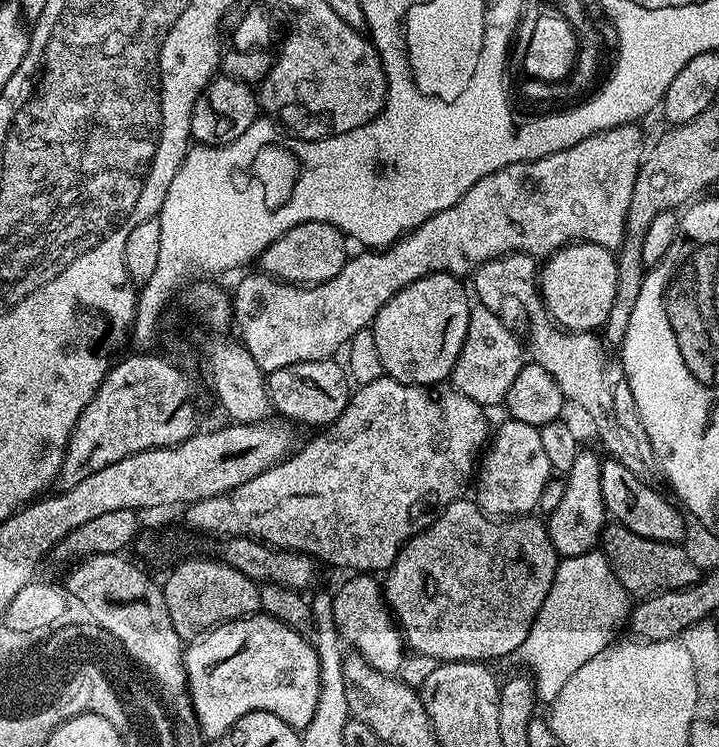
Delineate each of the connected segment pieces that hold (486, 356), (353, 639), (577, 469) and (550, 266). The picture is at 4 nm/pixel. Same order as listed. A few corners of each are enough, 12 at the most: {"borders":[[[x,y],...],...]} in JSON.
{"borders":[[[479,303],[451,387],[503,405],[526,362],[501,313]],[[372,574],[333,595],[334,622],[374,670],[396,674],[403,635]],[[581,450],[547,513],[557,557],[593,551],[606,527],[601,457]],[[567,244],[538,287],[569,332],[603,329],[614,306],[616,256]]]}

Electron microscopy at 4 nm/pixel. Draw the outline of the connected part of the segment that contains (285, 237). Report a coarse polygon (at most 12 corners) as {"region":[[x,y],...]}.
{"region":[[302,222],[260,256],[287,284],[321,284],[350,258],[344,233]]}

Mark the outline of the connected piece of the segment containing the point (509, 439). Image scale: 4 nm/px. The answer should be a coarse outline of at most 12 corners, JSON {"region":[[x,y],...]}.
{"region":[[511,418],[481,459],[485,515],[535,511],[552,476],[540,430]]}

